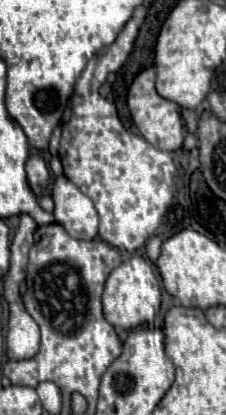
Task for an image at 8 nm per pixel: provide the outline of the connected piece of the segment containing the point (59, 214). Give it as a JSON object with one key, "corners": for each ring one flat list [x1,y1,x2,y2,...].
{"corners":[[64,175,56,177,54,191,54,217,70,237,92,241,98,235,98,213,88,195,84,195,70,179]]}

